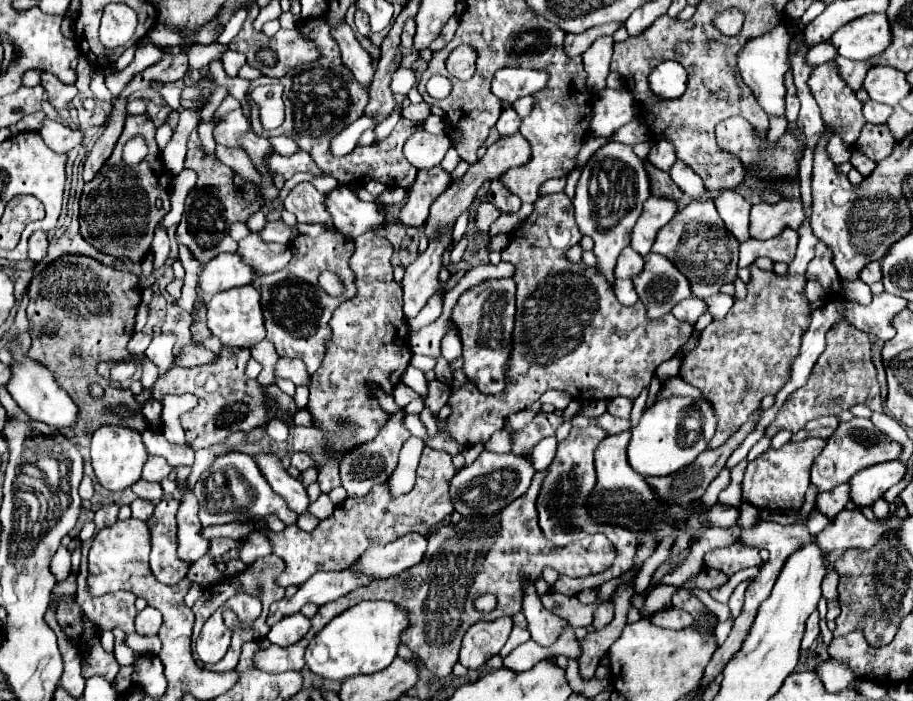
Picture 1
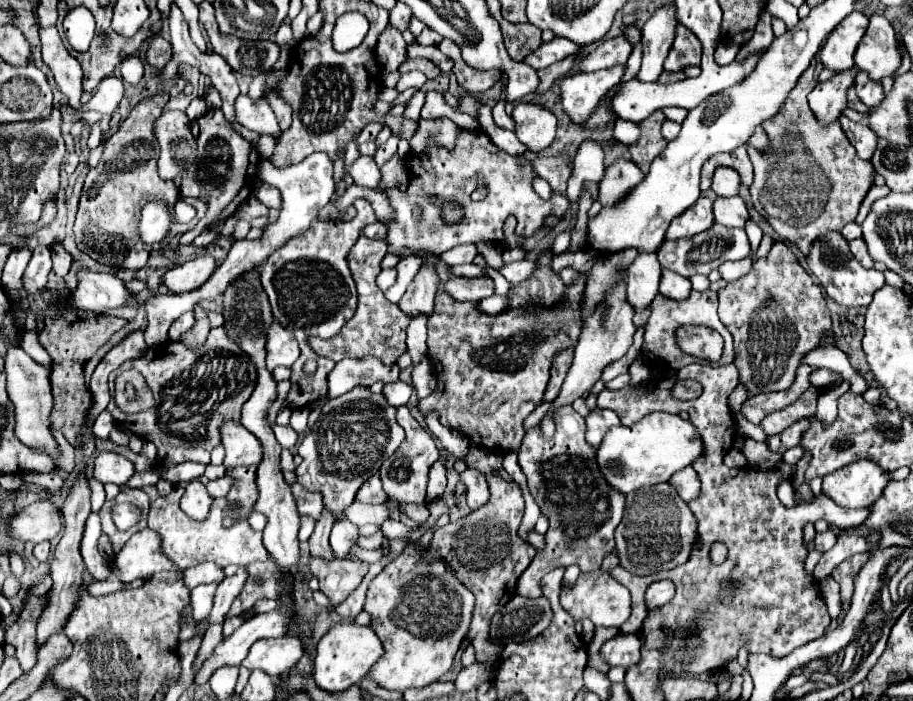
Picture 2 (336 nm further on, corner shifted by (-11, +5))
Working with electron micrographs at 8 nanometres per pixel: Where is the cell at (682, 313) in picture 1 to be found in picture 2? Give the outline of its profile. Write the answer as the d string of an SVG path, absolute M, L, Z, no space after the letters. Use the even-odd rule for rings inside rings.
M662 271L662 281L660 281L660 293L668 299L682 301L690 295L692 283L682 277L682 275L672 275L672 271Z

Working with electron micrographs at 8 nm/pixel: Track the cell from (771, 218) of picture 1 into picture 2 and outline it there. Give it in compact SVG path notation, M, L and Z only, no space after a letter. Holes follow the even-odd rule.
M742 197L716 199L714 201L714 217L720 225L738 227L738 229L744 229L746 223L750 221L750 213L748 213L748 207Z

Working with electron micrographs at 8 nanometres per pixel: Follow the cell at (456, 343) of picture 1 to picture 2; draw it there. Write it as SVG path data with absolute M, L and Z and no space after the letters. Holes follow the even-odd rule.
M468 263L468 265L456 265L456 267L452 267L452 273L454 273L454 275L460 275L460 277L474 279L474 277L480 277L480 275L484 273L484 269Z

